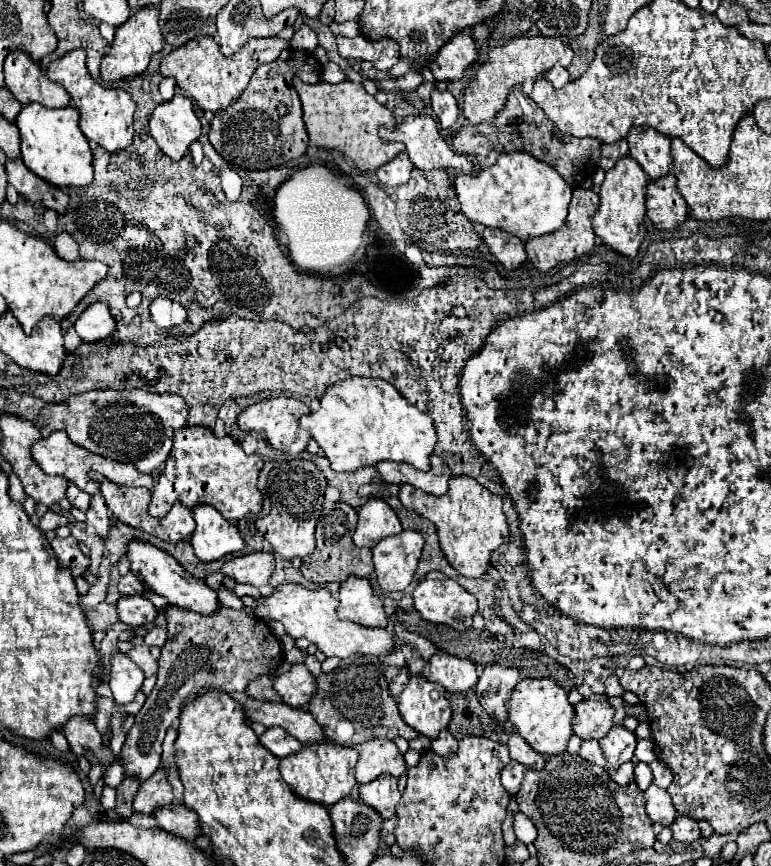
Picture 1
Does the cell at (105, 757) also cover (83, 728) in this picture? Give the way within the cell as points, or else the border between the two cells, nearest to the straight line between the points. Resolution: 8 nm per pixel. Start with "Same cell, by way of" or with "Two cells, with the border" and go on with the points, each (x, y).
Same cell, by way of (92, 742)

